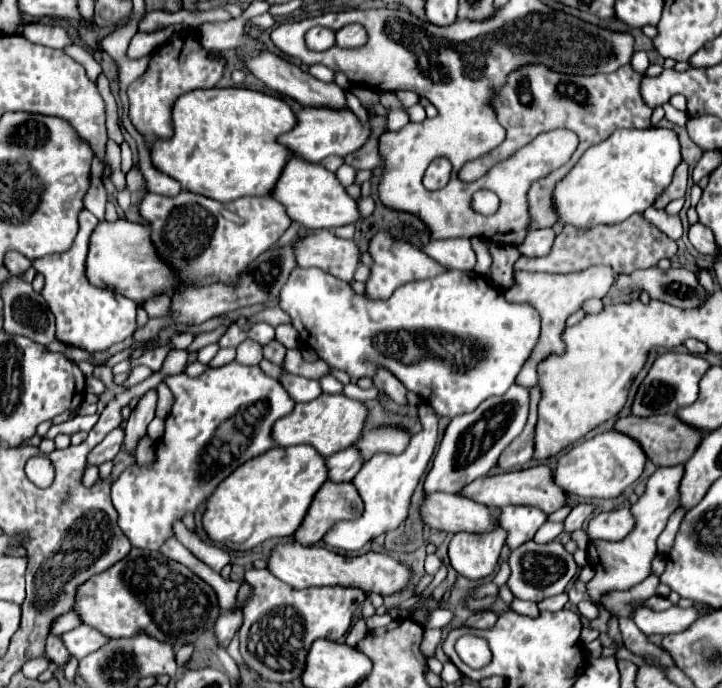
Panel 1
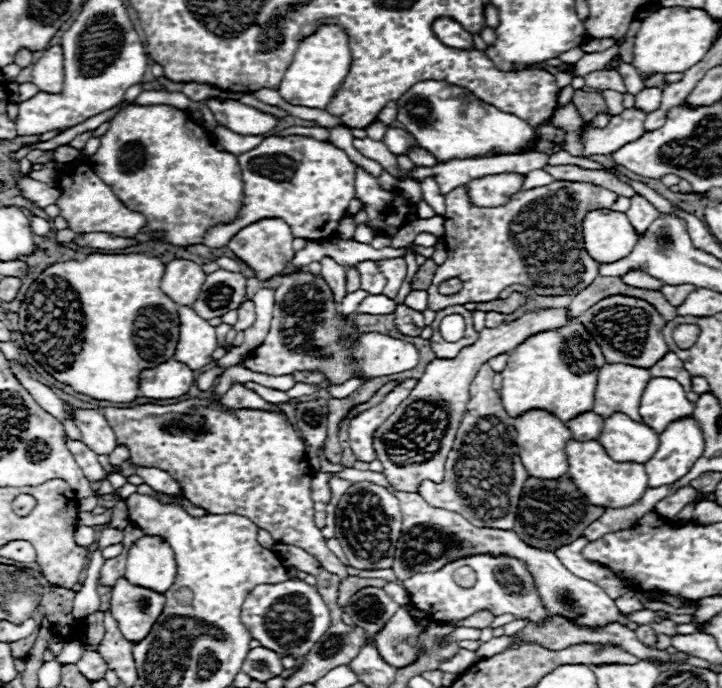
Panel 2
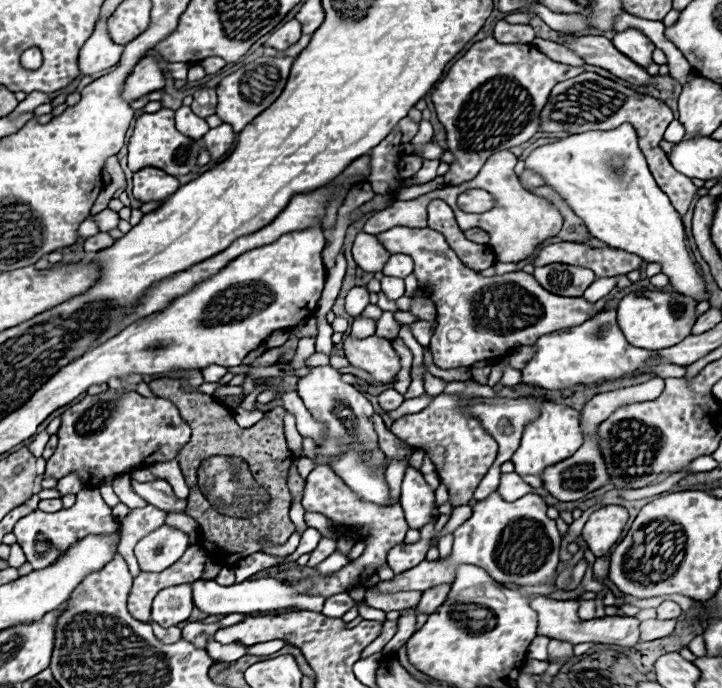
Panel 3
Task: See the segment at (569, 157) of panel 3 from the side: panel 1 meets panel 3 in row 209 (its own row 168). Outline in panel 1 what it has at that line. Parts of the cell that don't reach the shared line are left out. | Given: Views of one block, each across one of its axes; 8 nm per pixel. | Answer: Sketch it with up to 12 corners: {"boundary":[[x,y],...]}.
{"boundary":[[674,130],[614,132],[554,186],[558,224],[644,212],[680,160]]}

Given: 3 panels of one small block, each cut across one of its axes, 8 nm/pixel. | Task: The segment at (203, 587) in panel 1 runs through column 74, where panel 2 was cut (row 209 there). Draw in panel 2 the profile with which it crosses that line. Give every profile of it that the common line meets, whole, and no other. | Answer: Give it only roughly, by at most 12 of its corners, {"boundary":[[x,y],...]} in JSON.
{"boundary":[[610,208],[582,222],[586,252],[600,264],[638,240],[628,216]]}

